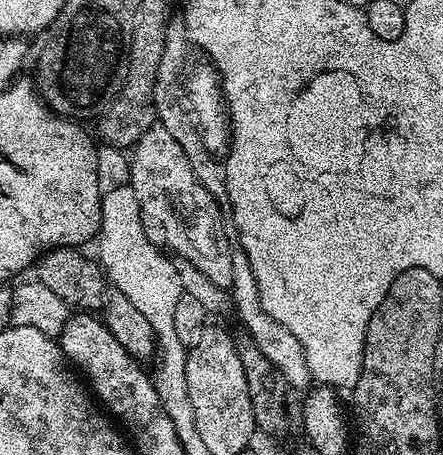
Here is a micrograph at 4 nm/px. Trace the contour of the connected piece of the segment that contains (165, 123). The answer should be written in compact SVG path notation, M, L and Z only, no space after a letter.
M169 22L167 35L163 43L163 55L159 58L159 71L155 71L155 91L153 106L157 112L157 121L171 134L171 139L183 147L183 155L187 155L187 163L191 163L191 171L195 171L195 179L203 183L203 187L214 197L218 205L229 205L229 192L225 182L225 169L211 151L201 149L201 141L197 141L197 133L193 133L193 125L189 125L189 117L185 117L185 109L181 109L181 57L185 57L185 41L181 41L181 25Z

